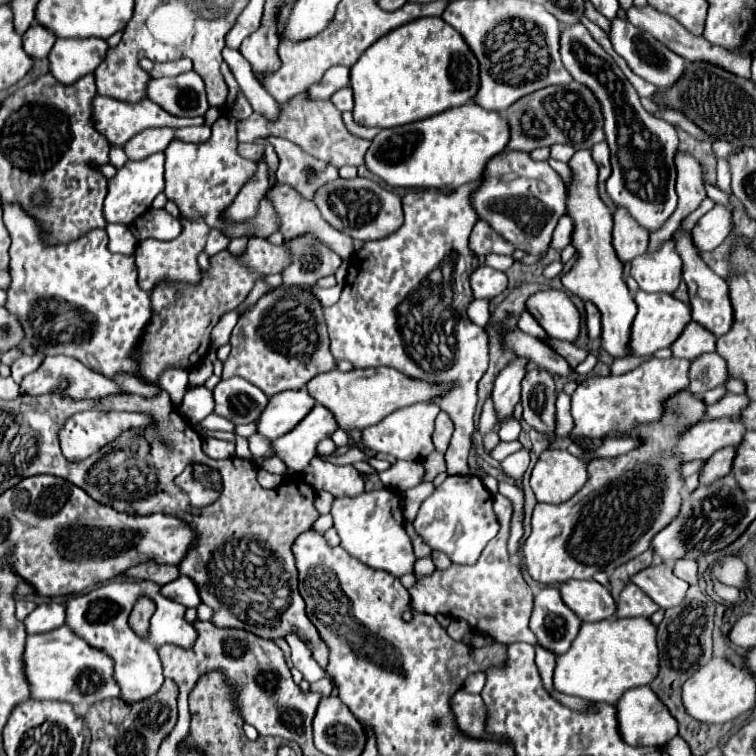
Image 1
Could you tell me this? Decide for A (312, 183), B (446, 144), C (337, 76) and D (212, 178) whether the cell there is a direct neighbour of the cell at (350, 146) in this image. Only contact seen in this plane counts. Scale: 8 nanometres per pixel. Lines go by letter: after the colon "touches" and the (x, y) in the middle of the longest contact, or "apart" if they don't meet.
A: touches (298, 146)
B: touches (366, 152)
C: touches (316, 98)
D: touches (236, 132)

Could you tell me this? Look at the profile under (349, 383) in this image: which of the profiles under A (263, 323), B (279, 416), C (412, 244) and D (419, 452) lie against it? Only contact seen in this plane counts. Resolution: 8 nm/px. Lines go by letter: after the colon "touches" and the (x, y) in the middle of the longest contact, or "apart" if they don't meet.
A: touches (318, 374)
B: touches (311, 395)
C: touches (412, 377)
D: touches (397, 411)

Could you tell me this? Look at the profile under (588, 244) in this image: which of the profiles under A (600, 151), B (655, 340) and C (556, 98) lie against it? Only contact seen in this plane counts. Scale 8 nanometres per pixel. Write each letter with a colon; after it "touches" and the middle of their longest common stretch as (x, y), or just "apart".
A: touches (595, 164)
B: touches (632, 324)
C: touches (583, 149)

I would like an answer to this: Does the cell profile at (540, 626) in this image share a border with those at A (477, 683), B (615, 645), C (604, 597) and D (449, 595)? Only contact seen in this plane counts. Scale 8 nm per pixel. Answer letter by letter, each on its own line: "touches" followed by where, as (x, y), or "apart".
A: apart
B: touches (571, 641)
C: touches (567, 605)
D: touches (530, 618)

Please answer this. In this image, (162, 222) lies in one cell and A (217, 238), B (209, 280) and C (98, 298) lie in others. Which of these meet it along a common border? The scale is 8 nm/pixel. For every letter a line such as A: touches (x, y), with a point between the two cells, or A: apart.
A: apart
B: apart
C: apart

